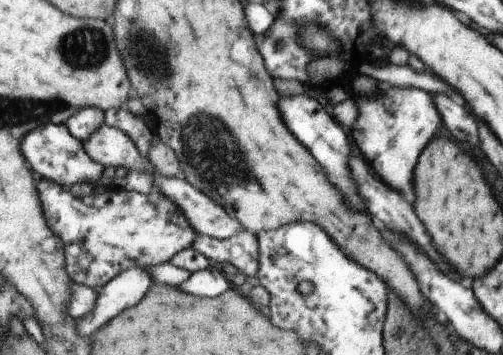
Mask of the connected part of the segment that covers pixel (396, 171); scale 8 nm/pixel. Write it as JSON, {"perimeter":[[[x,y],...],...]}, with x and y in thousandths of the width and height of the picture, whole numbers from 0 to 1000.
{"perimeter":[[[771,248],[763,270],[751,282],[708,282],[716,327],[700,355],[700,394],[720,428],[720,439],[748,473],[748,490],[763,501],[763,513],[795,541],[815,535],[819,468],[827,462],[831,434],[843,423],[855,389],[879,361],[875,321],[863,304],[855,265],[819,248]]]}

